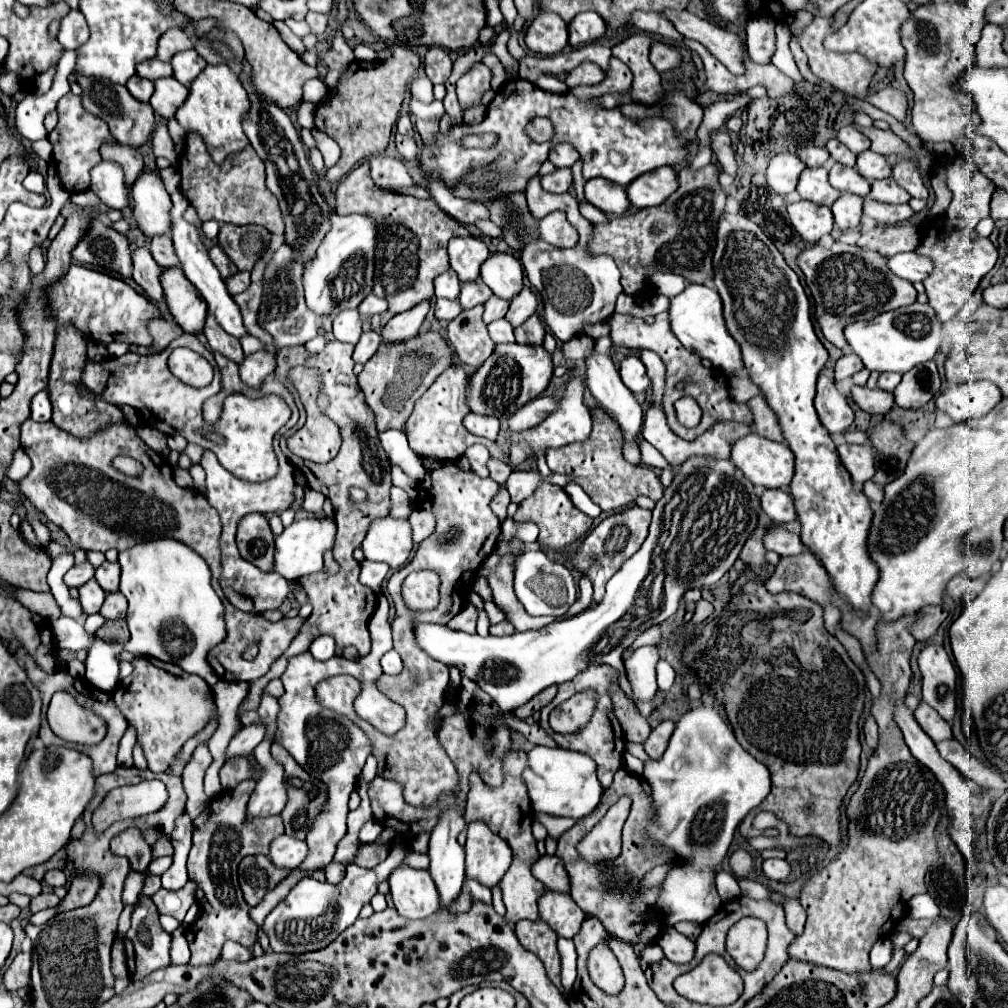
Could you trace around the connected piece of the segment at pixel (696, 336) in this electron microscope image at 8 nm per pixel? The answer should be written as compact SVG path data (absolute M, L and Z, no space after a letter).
M686 284L684 292L670 298L668 314L670 314L670 328L686 350L698 352L700 358L708 358L716 368L720 368L726 374L734 374L744 368L740 358L740 346L736 344L736 340L730 338L724 326L722 300L716 290L704 284Z

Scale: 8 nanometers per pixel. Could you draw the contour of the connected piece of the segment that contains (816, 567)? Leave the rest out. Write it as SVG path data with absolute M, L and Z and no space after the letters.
M804 550L798 556L782 556L774 574L766 580L766 588L772 594L790 590L804 594L814 602L832 602L830 600L830 576L822 562Z

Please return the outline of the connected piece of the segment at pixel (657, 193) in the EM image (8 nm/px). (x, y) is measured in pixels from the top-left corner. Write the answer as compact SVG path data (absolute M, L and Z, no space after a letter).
M672 166L656 168L648 174L642 174L626 186L628 198L636 208L648 208L662 204L678 188L678 176Z

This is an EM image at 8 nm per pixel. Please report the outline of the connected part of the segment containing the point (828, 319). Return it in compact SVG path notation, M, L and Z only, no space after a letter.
M834 242L832 246L814 244L798 256L798 266L806 276L806 284L814 298L814 316L822 328L826 340L838 346L844 354L852 352L842 330L852 322L866 322L878 314L908 306L916 302L914 286L898 278L888 268L888 258L874 250Z

